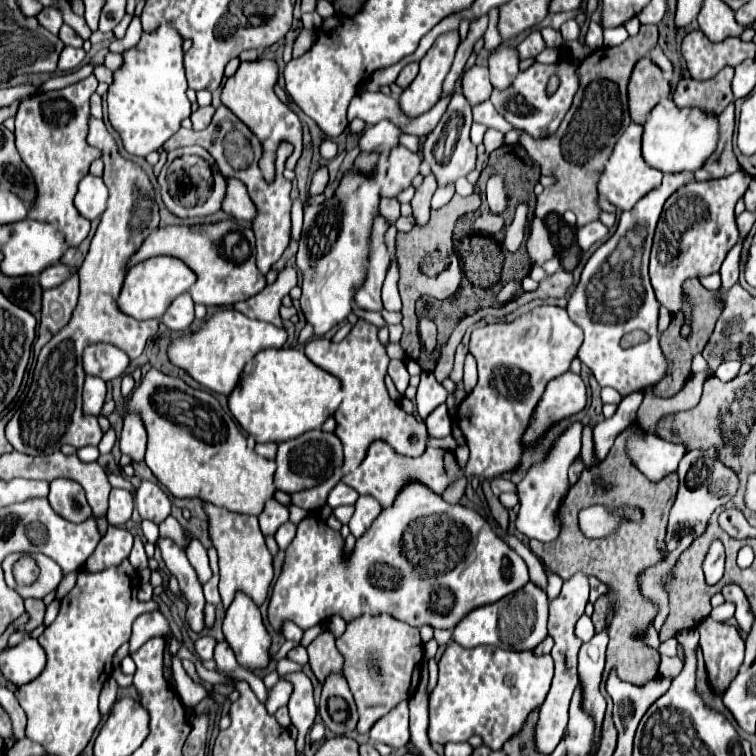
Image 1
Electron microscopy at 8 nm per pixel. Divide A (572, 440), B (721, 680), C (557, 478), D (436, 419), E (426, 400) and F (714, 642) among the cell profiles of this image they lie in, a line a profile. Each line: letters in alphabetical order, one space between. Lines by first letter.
A C
B F
D
E

